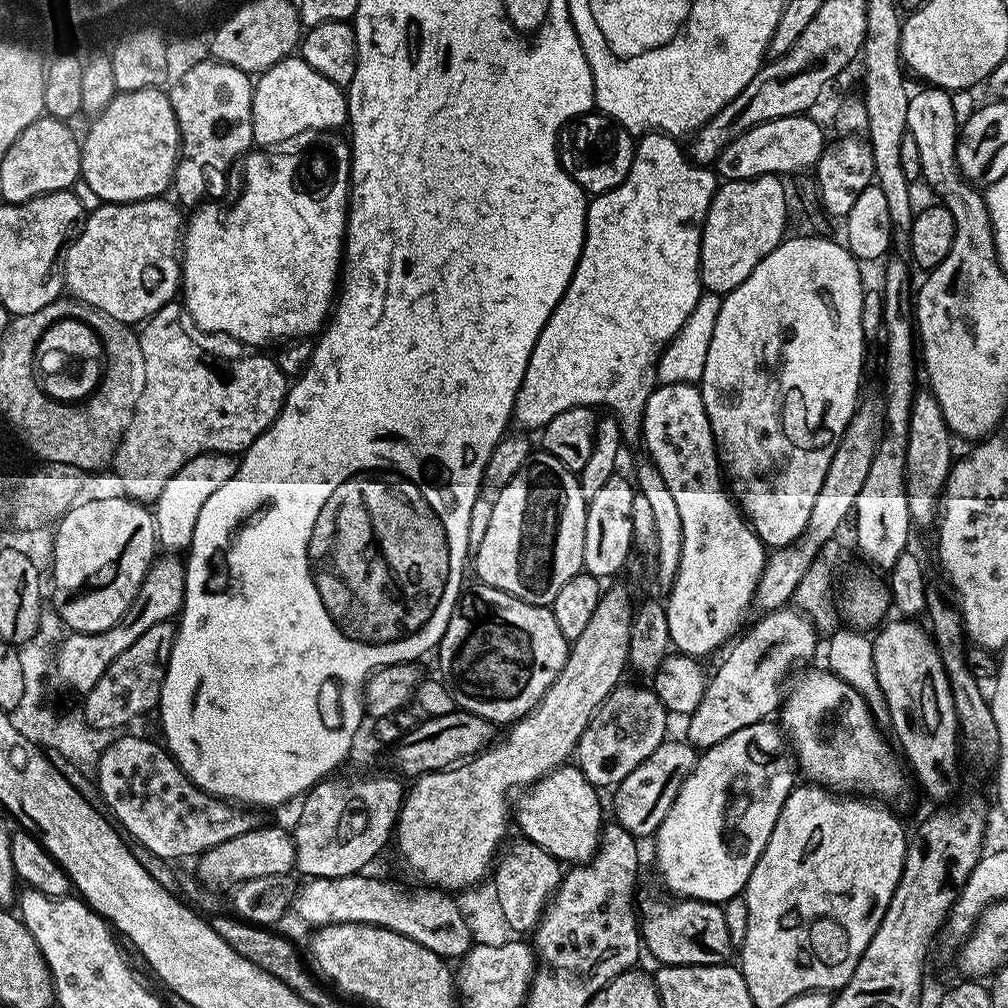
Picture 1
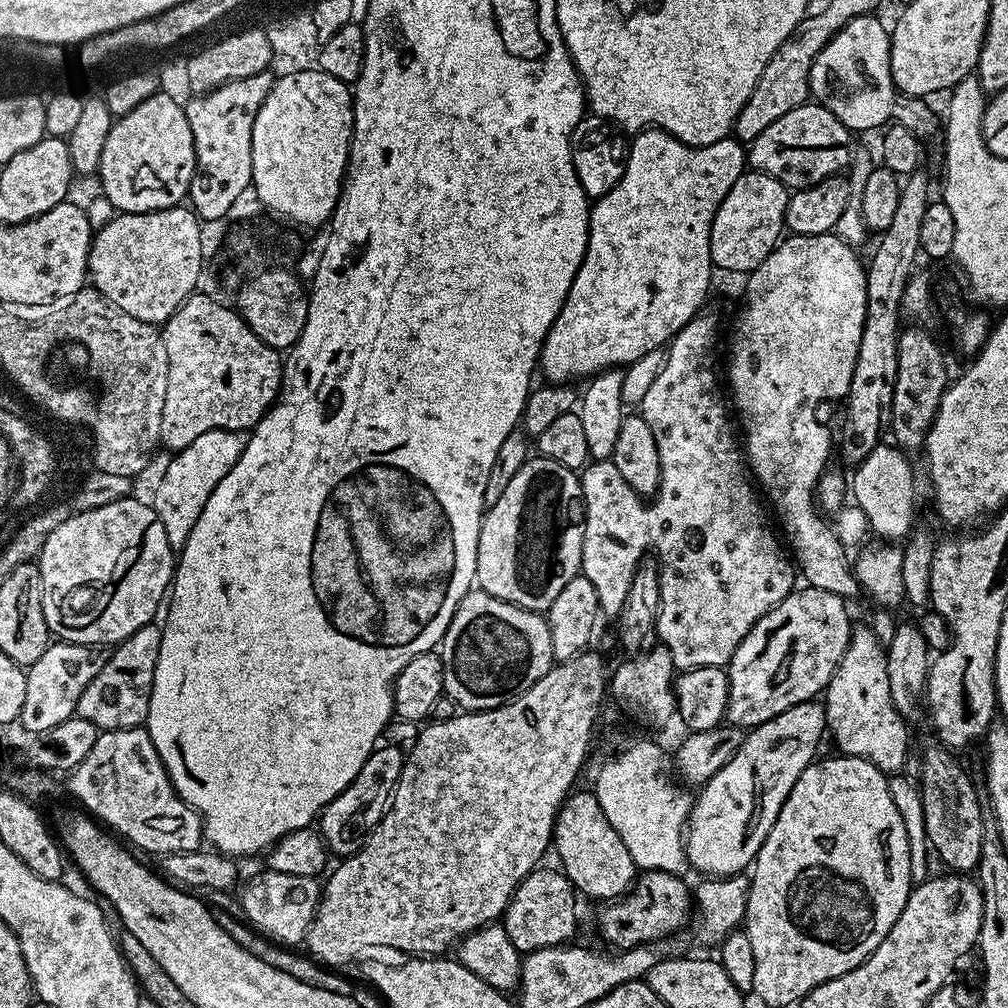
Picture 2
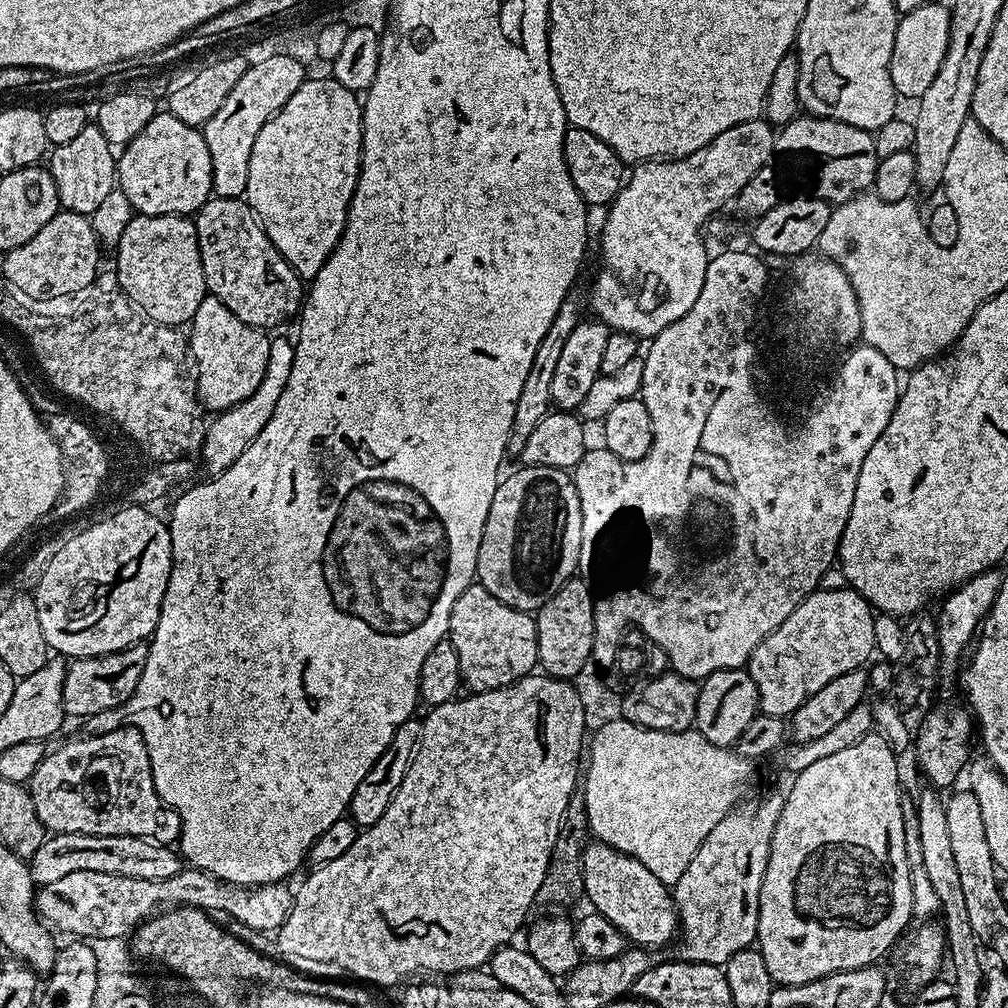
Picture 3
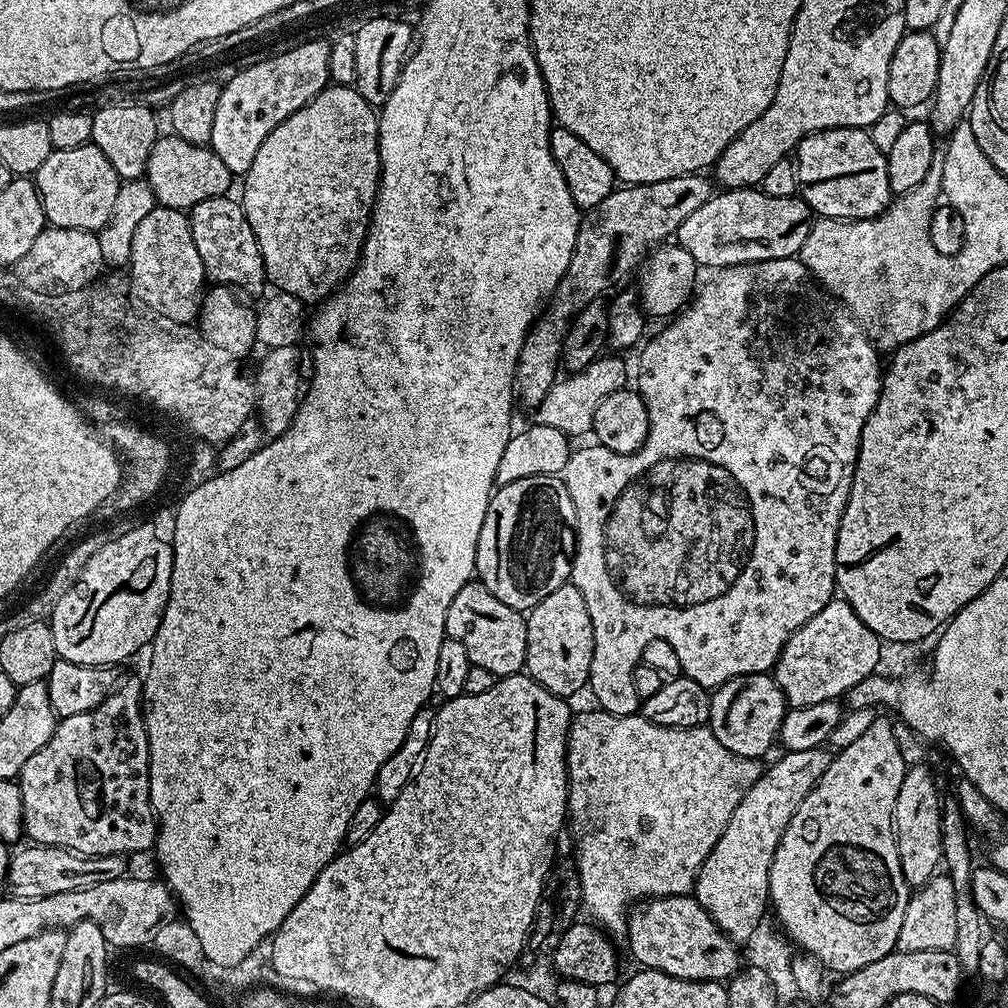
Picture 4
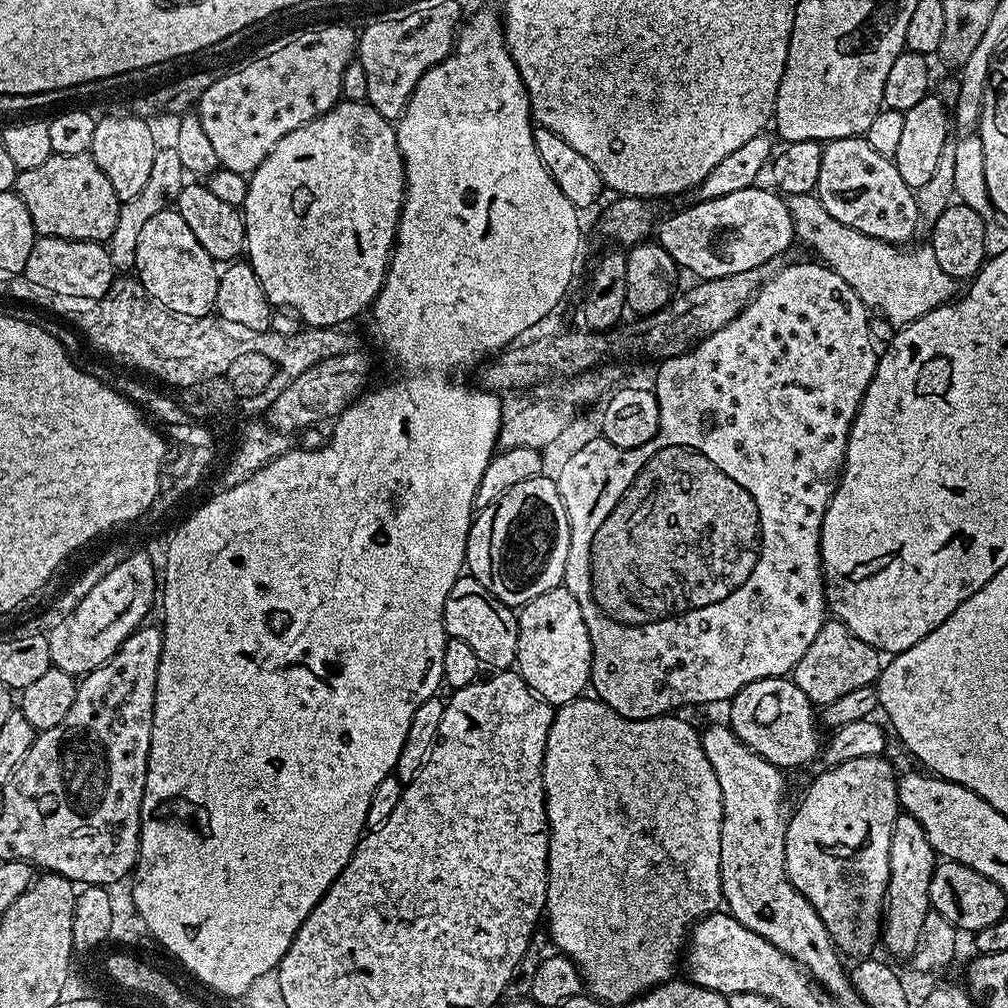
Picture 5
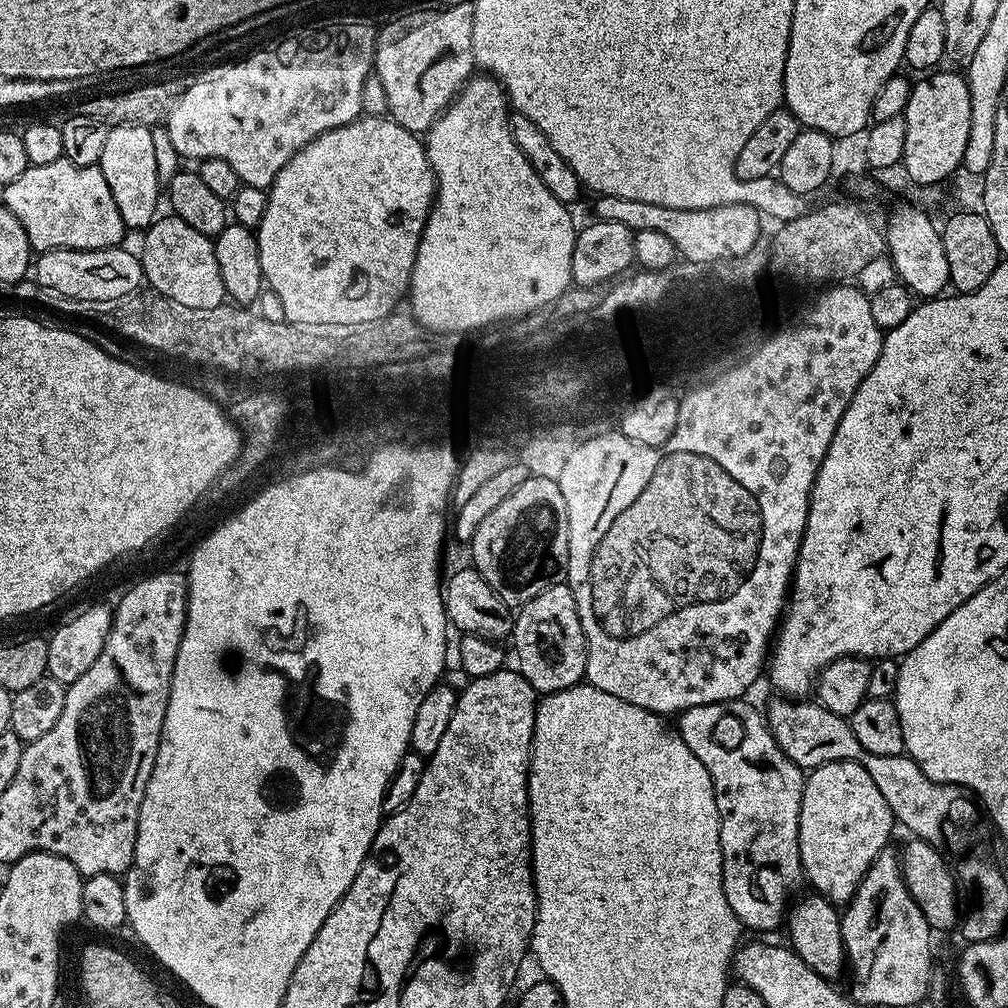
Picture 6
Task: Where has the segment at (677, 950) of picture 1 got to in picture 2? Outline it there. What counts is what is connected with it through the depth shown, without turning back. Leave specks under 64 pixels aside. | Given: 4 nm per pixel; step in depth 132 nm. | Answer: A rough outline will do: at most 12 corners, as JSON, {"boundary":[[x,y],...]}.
{"boundary":[[641,871],[605,903],[612,950],[667,941],[694,916],[679,875]]}

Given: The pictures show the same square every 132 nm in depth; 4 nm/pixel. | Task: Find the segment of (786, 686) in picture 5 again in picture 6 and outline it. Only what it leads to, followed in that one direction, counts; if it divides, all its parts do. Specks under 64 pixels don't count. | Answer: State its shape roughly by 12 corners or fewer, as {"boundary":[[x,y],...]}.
{"boundary":[[804,698],[772,704],[778,746],[811,770],[859,760],[845,717]]}

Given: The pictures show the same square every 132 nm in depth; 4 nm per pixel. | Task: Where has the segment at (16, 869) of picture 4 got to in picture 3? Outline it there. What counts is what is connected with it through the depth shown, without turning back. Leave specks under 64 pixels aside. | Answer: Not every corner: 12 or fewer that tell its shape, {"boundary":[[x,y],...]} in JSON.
{"boundary":[[49,835],[30,861],[43,886],[74,870],[158,882],[182,869],[144,836]]}

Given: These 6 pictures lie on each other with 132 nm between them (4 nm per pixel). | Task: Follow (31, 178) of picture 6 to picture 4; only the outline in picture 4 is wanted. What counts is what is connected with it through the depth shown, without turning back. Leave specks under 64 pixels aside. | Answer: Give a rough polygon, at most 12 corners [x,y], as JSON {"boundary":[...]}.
{"boundary":[[91,142],[53,148],[34,179],[51,227],[95,233],[122,183]]}

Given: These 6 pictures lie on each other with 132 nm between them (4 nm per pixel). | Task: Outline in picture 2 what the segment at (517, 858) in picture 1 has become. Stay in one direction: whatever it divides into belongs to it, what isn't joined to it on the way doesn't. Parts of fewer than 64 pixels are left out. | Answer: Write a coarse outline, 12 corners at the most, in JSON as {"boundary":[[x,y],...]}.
{"boundary":[[538,866],[502,917],[514,948],[561,947],[576,932],[575,888]]}

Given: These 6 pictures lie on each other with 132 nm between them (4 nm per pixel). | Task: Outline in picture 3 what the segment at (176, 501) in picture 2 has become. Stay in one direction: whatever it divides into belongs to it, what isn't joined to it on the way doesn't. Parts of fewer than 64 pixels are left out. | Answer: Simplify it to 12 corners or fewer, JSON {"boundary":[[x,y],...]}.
{"boundary":[[271,339],[262,385],[205,427],[200,458],[220,475],[273,417],[295,345]]}

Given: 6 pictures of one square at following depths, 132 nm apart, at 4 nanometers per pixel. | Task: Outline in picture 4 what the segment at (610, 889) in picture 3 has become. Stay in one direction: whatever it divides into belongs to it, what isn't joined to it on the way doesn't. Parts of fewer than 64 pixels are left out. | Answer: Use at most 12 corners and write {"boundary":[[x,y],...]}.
{"boundary":[[692,894],[628,913],[640,968],[724,982],[741,949]]}

